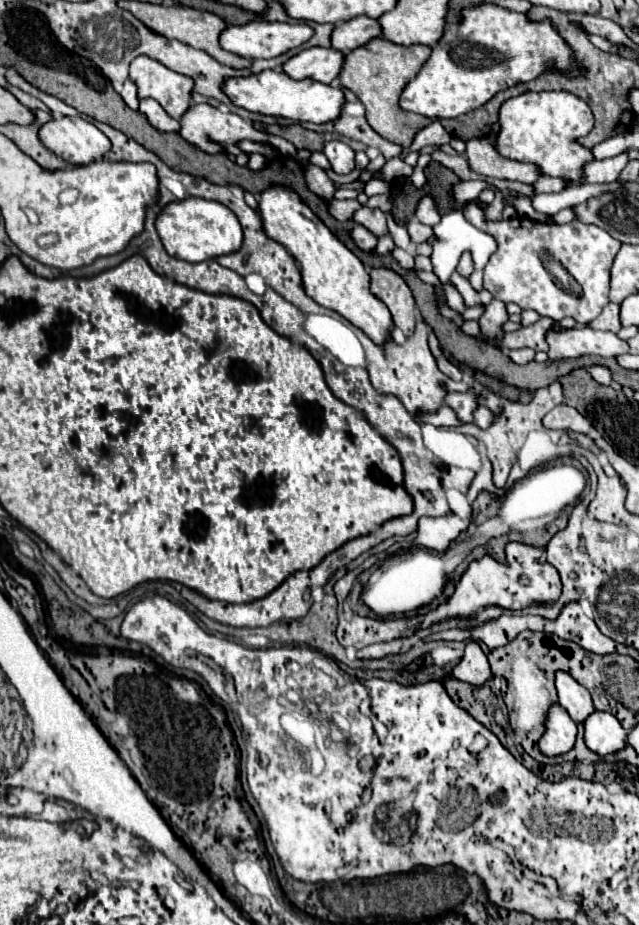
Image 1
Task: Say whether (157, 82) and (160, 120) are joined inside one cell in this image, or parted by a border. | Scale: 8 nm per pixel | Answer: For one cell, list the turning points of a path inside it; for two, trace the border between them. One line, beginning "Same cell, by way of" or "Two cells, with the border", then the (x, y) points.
Two cells, with the border (139, 101), (144, 98), (153, 98), (164, 108), (168, 116), (179, 120)

